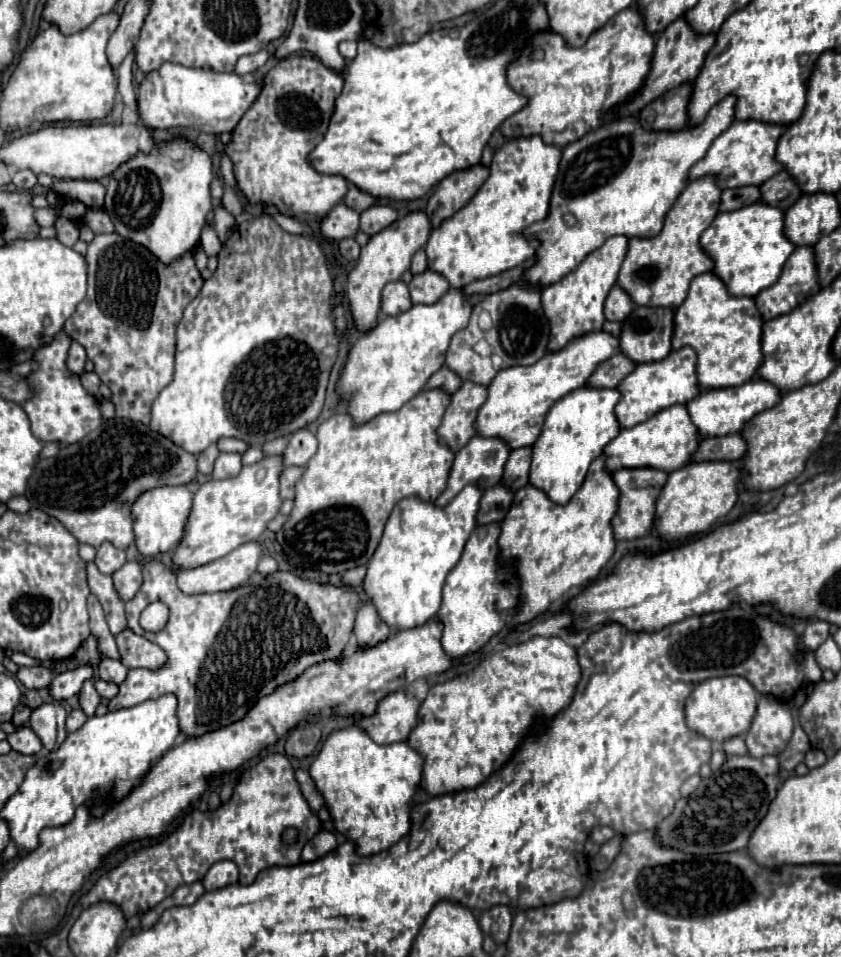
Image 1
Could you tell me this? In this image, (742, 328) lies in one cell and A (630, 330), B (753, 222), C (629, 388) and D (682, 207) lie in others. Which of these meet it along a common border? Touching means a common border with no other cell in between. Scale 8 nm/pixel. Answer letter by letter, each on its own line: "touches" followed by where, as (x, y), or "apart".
A: touches (674, 329)
B: touches (727, 287)
C: touches (696, 362)
D: touches (689, 285)

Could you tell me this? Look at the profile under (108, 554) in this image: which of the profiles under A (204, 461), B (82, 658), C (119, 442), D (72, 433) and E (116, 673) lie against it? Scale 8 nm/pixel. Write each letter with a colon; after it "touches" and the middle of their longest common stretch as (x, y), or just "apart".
A: apart
B: apart
C: touches (112, 544)
D: apart
E: apart

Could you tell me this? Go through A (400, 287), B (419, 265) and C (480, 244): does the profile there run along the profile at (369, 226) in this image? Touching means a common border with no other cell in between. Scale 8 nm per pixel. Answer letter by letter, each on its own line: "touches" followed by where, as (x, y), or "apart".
A: apart
B: apart
C: apart

